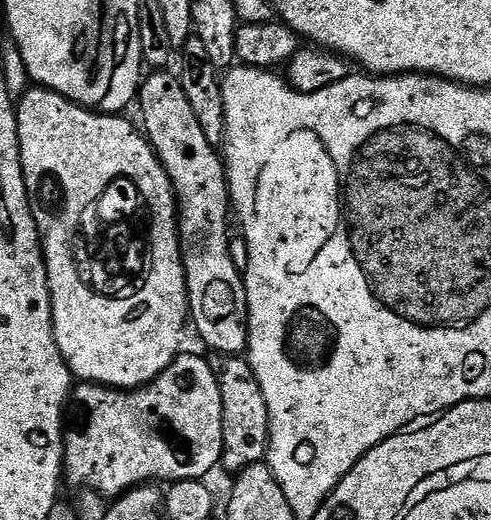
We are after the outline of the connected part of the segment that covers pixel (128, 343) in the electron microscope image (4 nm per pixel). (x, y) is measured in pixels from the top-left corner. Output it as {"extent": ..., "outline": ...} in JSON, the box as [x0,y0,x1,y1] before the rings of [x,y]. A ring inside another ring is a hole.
{"extent":[16,87,188,389],"outline":[[[30,87],[26,90],[22,100],[17,102],[16,112],[18,115],[18,142],[20,143],[20,163],[24,171],[24,179],[26,180],[26,188],[32,189],[38,186],[39,179],[46,180],[47,177],[54,177],[56,183],[59,185],[61,193],[61,200],[64,202],[67,214],[74,214],[76,211],[82,210],[82,206],[86,205],[87,201],[92,200],[103,185],[107,181],[111,181],[112,177],[119,177],[119,174],[125,172],[129,178],[137,182],[137,186],[141,186],[142,199],[140,205],[146,209],[146,219],[136,227],[126,232],[125,236],[130,241],[135,241],[138,244],[138,254],[133,258],[134,267],[138,271],[138,275],[144,275],[132,289],[128,289],[126,293],[122,291],[120,301],[103,301],[100,297],[94,297],[86,289],[83,289],[82,284],[77,282],[78,271],[74,269],[74,259],[70,257],[69,243],[73,237],[73,233],[68,229],[68,221],[55,212],[46,213],[44,211],[37,212],[34,219],[41,220],[41,226],[38,228],[38,235],[40,244],[42,246],[42,258],[46,264],[46,275],[48,277],[48,287],[50,288],[50,306],[52,307],[52,323],[54,324],[54,342],[60,351],[60,355],[65,359],[66,365],[69,367],[71,374],[79,382],[89,383],[91,385],[108,385],[112,389],[139,389],[141,385],[147,385],[156,375],[162,374],[167,367],[173,363],[174,358],[179,356],[182,345],[182,328],[187,328],[188,325],[188,306],[186,304],[186,276],[184,275],[184,263],[182,262],[182,248],[180,247],[180,239],[178,238],[178,200],[174,194],[172,183],[168,179],[168,173],[164,171],[164,167],[160,163],[160,159],[155,155],[154,148],[150,142],[146,140],[145,132],[137,124],[134,125],[130,121],[125,121],[125,116],[115,115],[113,113],[95,113],[92,109],[86,109],[83,105],[77,105],[74,101],[69,101],[64,95],[60,95],[51,89],[44,89],[41,87]]]}

